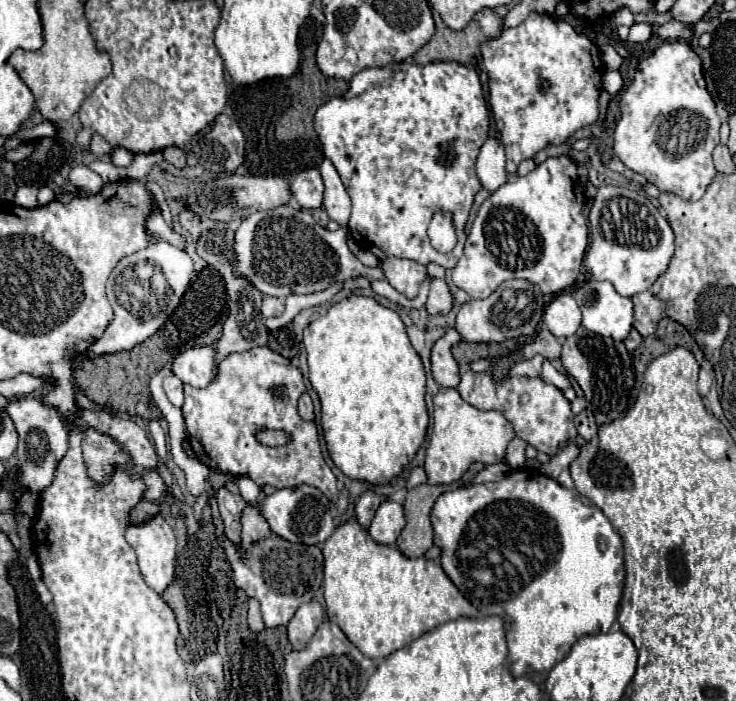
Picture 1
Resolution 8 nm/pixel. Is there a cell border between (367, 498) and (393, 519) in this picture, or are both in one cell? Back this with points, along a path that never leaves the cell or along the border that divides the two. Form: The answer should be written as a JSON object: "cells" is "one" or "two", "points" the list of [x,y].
{"cells":"two","points":[[368,530],[371,521],[375,516],[375,511],[377,511],[379,505],[381,505],[382,502]]}

